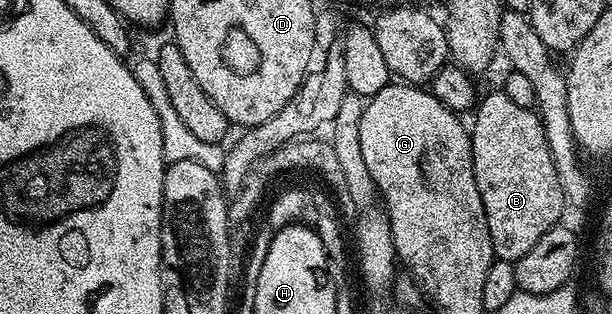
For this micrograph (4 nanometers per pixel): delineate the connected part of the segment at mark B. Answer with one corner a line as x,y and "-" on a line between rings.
497,88
493,94
479,99
475,107
476,119
472,122
470,137
472,140
472,163
474,164
474,180
478,184
478,192
482,196
482,204
486,212
486,224
490,228
493,255
501,262
516,263
550,228
561,221
566,211
564,193
558,184
558,172
554,168
554,160
550,156
550,144
546,144
546,132
540,122
540,115
535,109
528,109
514,104
503,89

